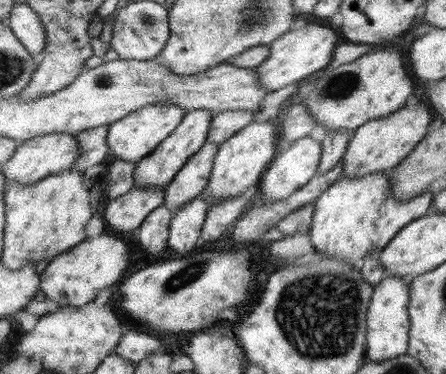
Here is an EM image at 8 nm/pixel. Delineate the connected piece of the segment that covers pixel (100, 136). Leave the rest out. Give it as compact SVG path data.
M107 125L87 129L76 134L76 140L80 143L80 154L70 169L87 172L87 169L103 164L105 157L110 155L107 134Z

